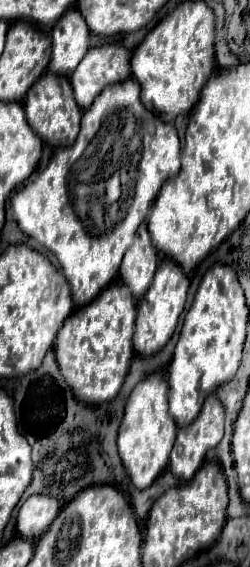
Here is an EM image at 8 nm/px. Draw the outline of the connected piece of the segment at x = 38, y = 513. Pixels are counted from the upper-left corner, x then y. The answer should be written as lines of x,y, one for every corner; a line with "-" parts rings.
30,495
18,511
18,521
16,521
18,533
26,539
36,539
50,527
50,523
56,519
58,513
60,505
58,501
54,501
54,497

